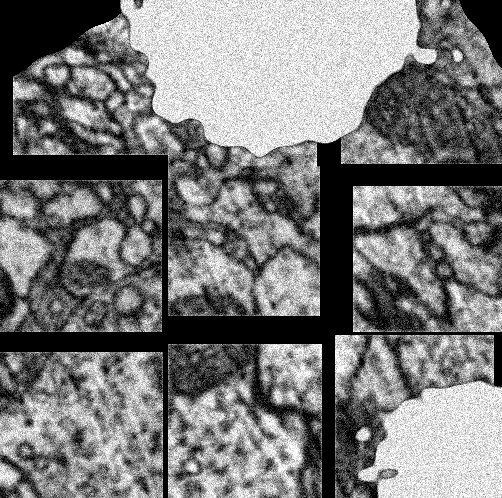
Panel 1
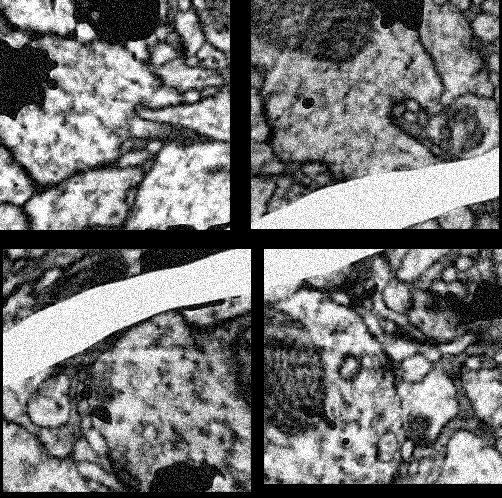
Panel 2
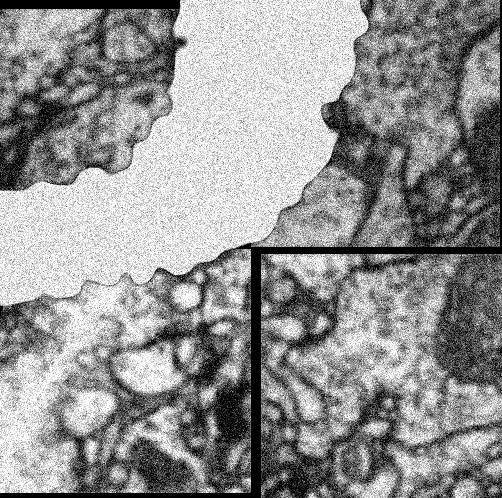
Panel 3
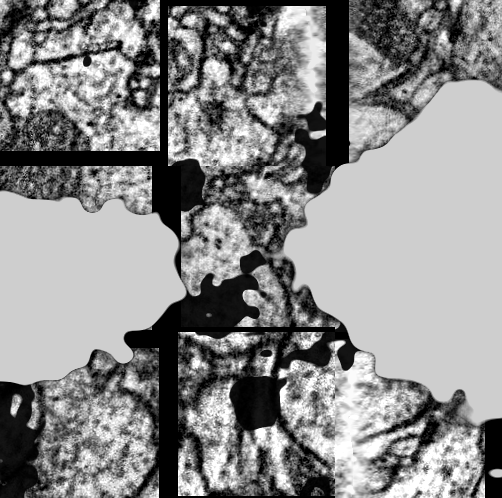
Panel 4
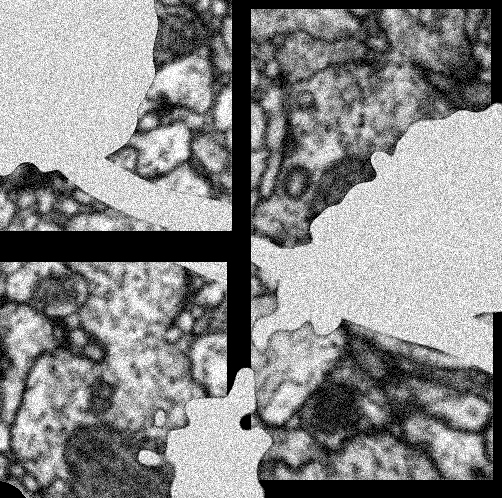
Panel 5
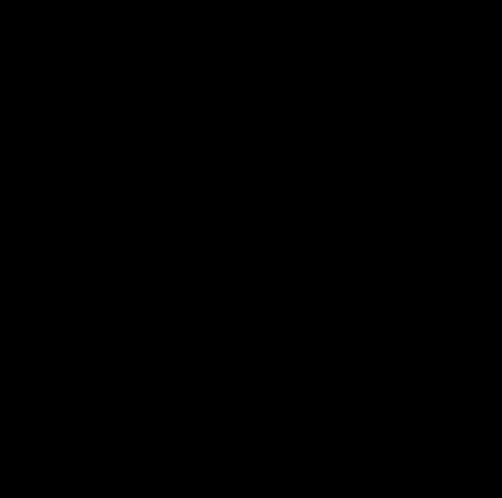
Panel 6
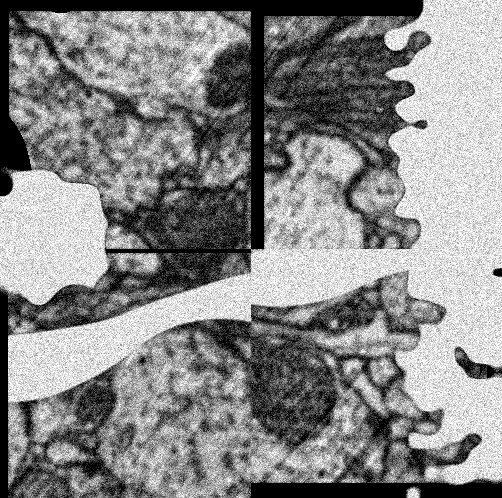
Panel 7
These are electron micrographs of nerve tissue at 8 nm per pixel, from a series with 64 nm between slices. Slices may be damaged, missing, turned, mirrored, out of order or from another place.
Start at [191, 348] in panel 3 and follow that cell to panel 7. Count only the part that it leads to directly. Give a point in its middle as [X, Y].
[381, 370]

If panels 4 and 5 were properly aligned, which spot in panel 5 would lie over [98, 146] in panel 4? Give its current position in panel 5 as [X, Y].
[114, 414]

